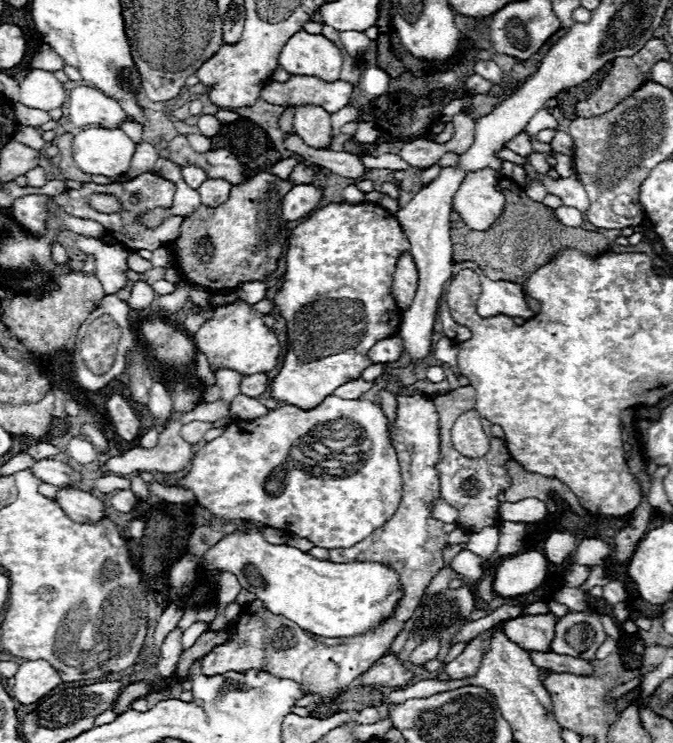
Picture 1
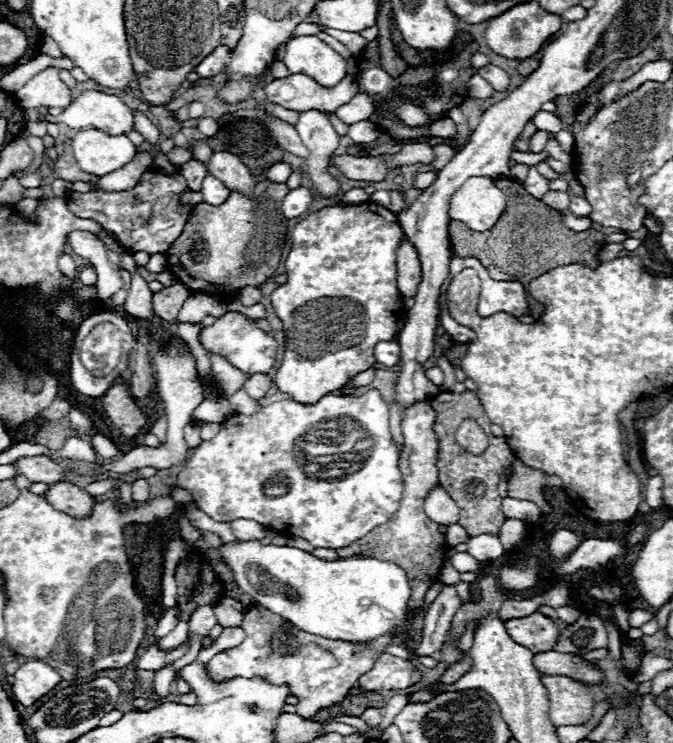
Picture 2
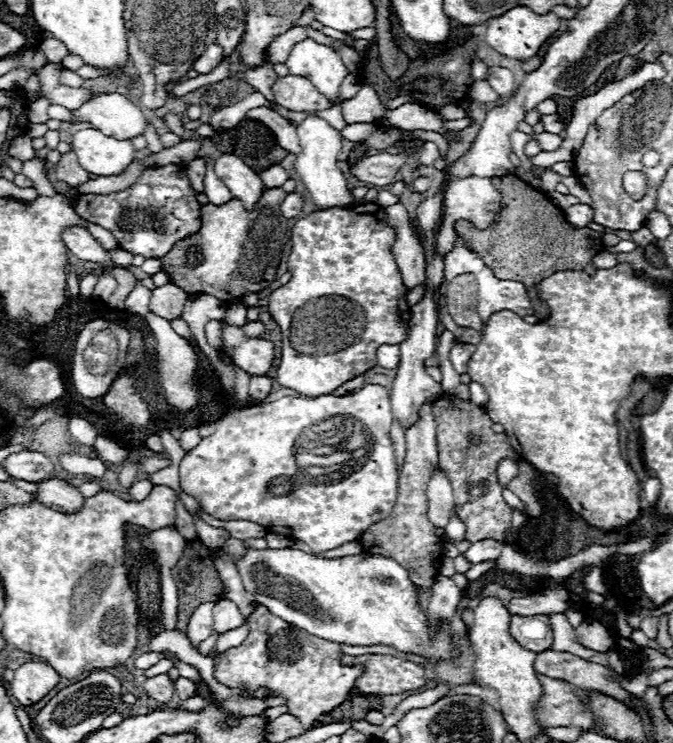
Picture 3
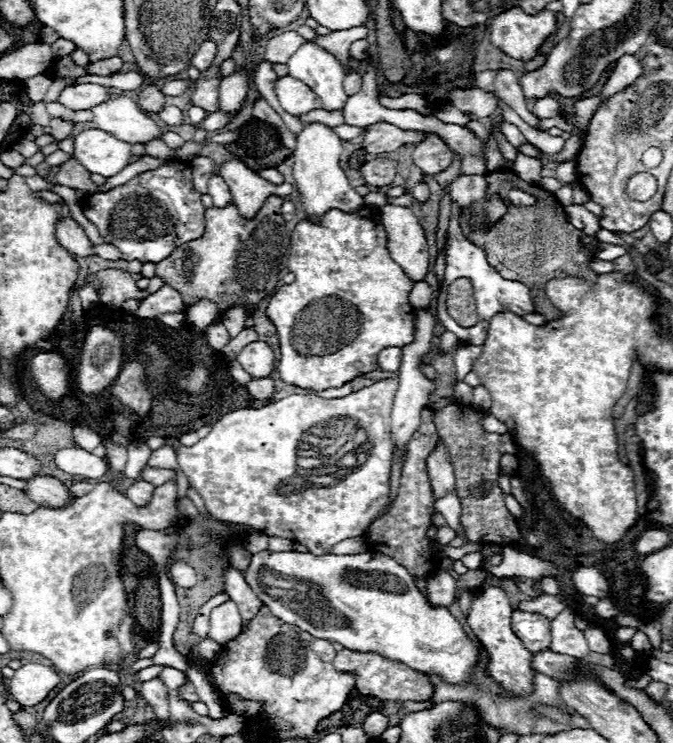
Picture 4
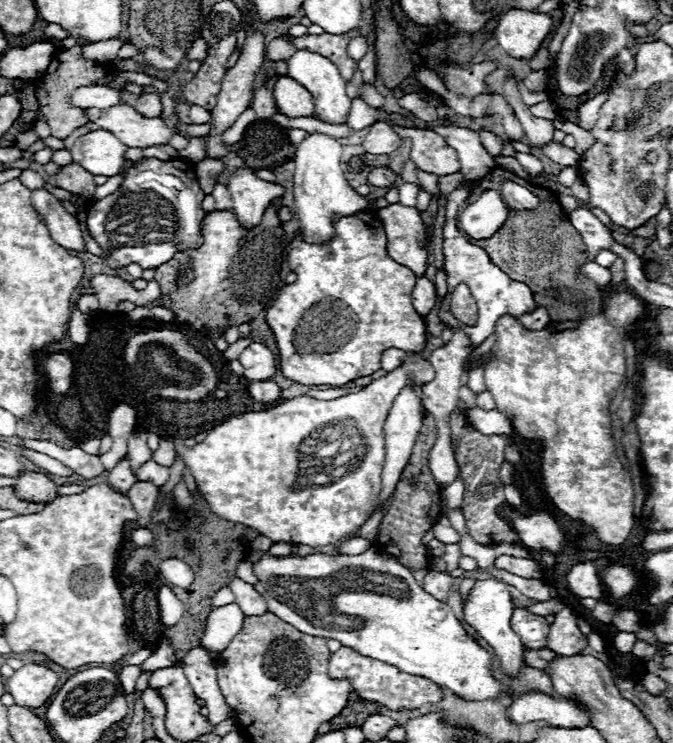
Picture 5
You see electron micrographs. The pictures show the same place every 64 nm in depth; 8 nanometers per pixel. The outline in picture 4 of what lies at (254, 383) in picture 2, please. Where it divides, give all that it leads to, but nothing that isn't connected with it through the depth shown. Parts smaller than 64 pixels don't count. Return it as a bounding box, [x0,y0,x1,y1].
[248,378,274,400]

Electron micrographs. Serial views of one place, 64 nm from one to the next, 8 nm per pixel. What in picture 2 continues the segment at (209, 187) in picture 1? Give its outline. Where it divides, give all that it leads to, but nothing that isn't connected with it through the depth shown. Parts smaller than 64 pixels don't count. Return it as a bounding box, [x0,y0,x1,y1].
[200,174,230,206]

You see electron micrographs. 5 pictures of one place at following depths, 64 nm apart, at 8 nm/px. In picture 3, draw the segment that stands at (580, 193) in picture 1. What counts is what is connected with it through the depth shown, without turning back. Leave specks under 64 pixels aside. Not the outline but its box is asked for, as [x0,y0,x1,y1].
[566,202,594,226]

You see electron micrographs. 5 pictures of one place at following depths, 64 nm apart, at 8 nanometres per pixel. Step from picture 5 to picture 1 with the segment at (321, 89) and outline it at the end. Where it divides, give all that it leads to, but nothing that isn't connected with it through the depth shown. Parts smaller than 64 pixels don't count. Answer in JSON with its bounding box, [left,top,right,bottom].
[278,30,342,80]

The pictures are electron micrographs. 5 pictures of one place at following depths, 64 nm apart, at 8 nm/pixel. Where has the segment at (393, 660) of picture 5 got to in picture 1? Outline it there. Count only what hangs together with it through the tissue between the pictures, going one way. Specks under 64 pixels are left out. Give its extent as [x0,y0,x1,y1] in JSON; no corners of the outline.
[202,530,402,638]

